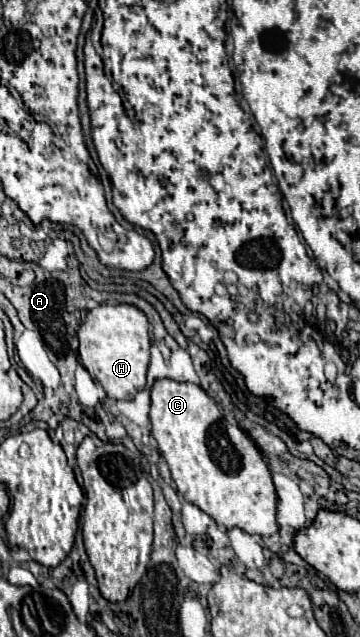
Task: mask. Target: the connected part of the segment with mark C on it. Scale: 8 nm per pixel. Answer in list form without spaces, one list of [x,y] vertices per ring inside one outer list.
[[[159,379],[151,389],[151,401],[151,435],[183,499],[203,509],[219,527],[239,527],[263,537],[275,535],[279,531],[277,493],[257,445],[223,417],[199,385]]]

